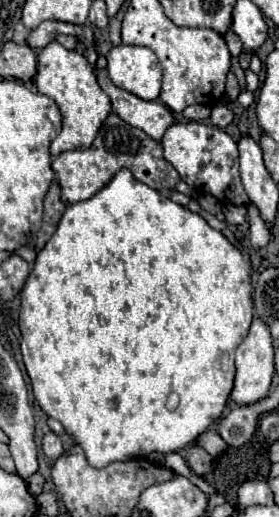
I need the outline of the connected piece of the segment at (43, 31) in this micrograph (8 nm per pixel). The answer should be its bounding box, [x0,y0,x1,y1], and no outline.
[27,20,93,48]

